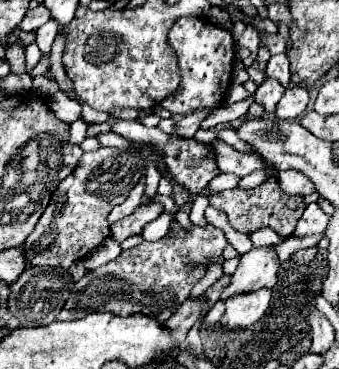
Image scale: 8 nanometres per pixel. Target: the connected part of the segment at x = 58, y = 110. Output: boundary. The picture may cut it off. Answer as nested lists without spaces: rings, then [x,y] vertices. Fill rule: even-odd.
[[[58,90],[53,95],[53,111],[60,120],[72,123],[82,114],[82,106],[75,100],[70,99],[65,93]]]

